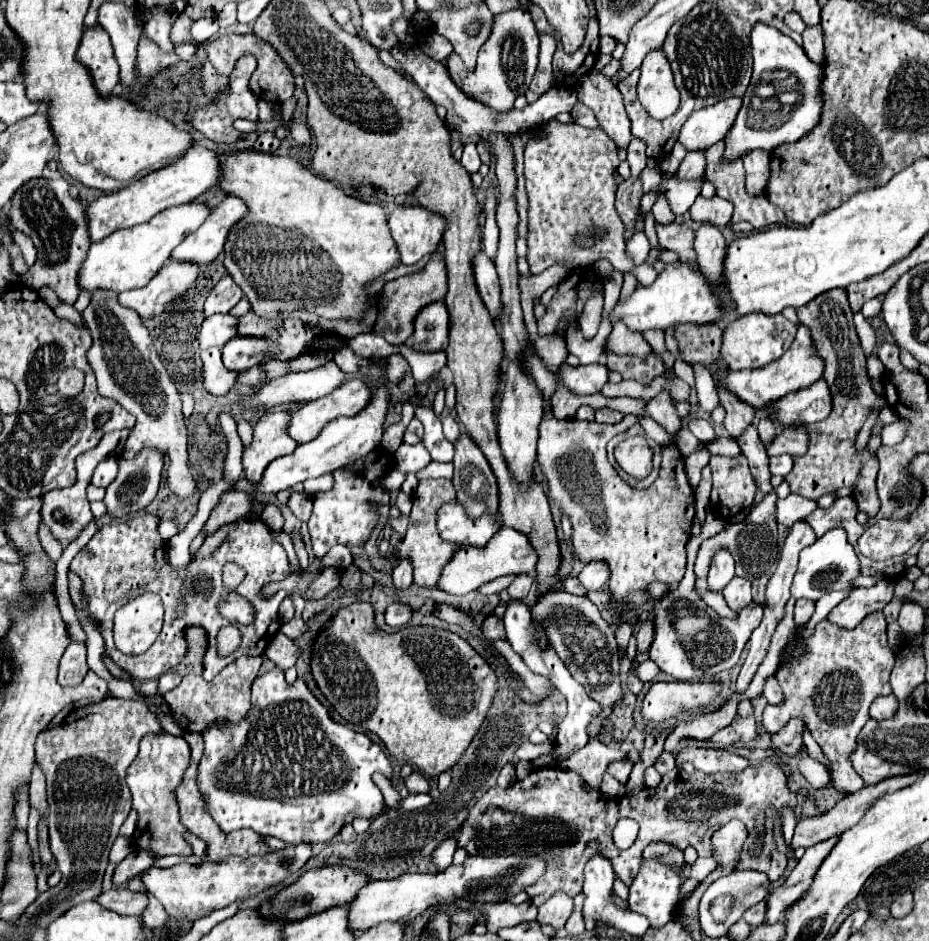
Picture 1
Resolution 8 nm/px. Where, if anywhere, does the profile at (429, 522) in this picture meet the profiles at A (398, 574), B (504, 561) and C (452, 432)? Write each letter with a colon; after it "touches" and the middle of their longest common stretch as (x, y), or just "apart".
A: touches (412, 566)
B: touches (447, 563)
C: apart

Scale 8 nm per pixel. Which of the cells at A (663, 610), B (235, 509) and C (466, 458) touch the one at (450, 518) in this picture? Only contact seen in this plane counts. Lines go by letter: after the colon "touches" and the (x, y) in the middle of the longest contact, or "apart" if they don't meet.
A: apart
B: apart
C: touches (474, 518)

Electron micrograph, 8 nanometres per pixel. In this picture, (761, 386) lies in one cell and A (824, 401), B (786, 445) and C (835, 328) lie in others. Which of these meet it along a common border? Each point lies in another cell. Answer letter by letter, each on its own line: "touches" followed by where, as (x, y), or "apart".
A: touches (789, 392)
B: apart
C: touches (815, 346)

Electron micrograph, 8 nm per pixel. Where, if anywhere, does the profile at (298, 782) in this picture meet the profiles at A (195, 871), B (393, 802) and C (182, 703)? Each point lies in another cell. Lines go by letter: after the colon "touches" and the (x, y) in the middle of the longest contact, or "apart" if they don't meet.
A: touches (300, 841)
B: touches (379, 787)
C: touches (240, 719)

